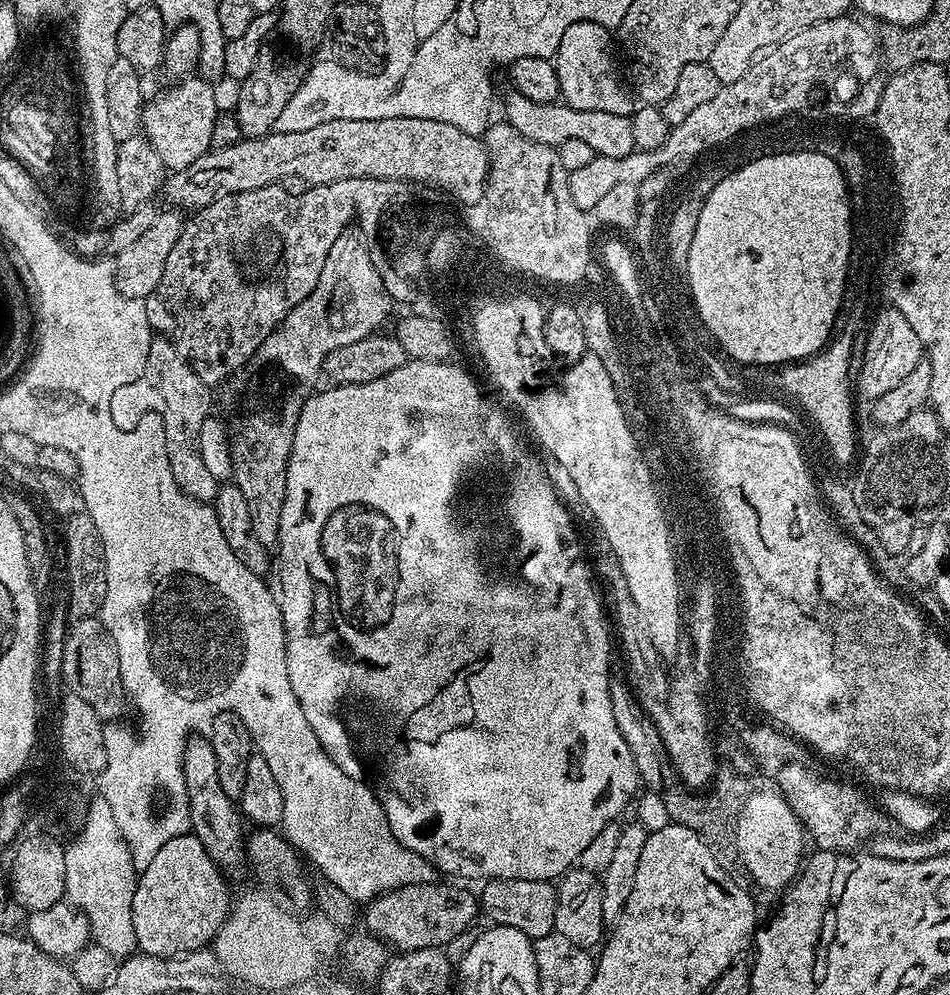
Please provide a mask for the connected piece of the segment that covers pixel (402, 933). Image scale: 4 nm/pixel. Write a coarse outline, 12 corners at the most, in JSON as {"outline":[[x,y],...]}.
{"outline":[[411,883],[367,903],[365,929],[401,953],[447,946],[474,892]]}

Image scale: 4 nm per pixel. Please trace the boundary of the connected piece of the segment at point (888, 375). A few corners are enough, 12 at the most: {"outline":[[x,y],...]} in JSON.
{"outline":[[898,309],[872,320],[854,388],[882,398],[922,359]]}

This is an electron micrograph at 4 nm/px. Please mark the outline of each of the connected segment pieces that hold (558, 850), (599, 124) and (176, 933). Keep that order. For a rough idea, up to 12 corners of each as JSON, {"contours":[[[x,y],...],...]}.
{"contours":[[[456,362],[300,406],[294,698],[437,873],[641,785],[572,516]],[[506,100],[506,122],[531,141],[570,138],[597,155],[635,151],[632,121],[563,102]],[[196,836],[170,838],[136,881],[146,956],[209,947],[230,911]]]}

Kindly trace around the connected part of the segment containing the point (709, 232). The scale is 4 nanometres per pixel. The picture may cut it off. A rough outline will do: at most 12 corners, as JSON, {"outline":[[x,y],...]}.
{"outline":[[777,153],[719,184],[694,294],[741,359],[840,316],[843,171]]}

